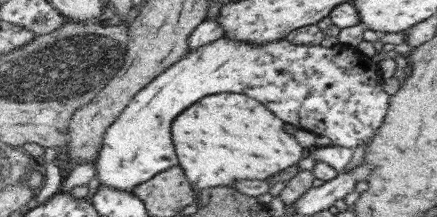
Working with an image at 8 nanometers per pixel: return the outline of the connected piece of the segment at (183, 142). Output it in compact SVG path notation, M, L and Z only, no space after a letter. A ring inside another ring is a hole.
M245 94L205 97L173 123L173 141L181 167L199 187L229 187L235 181L264 180L304 163L308 149L285 131L285 122Z

